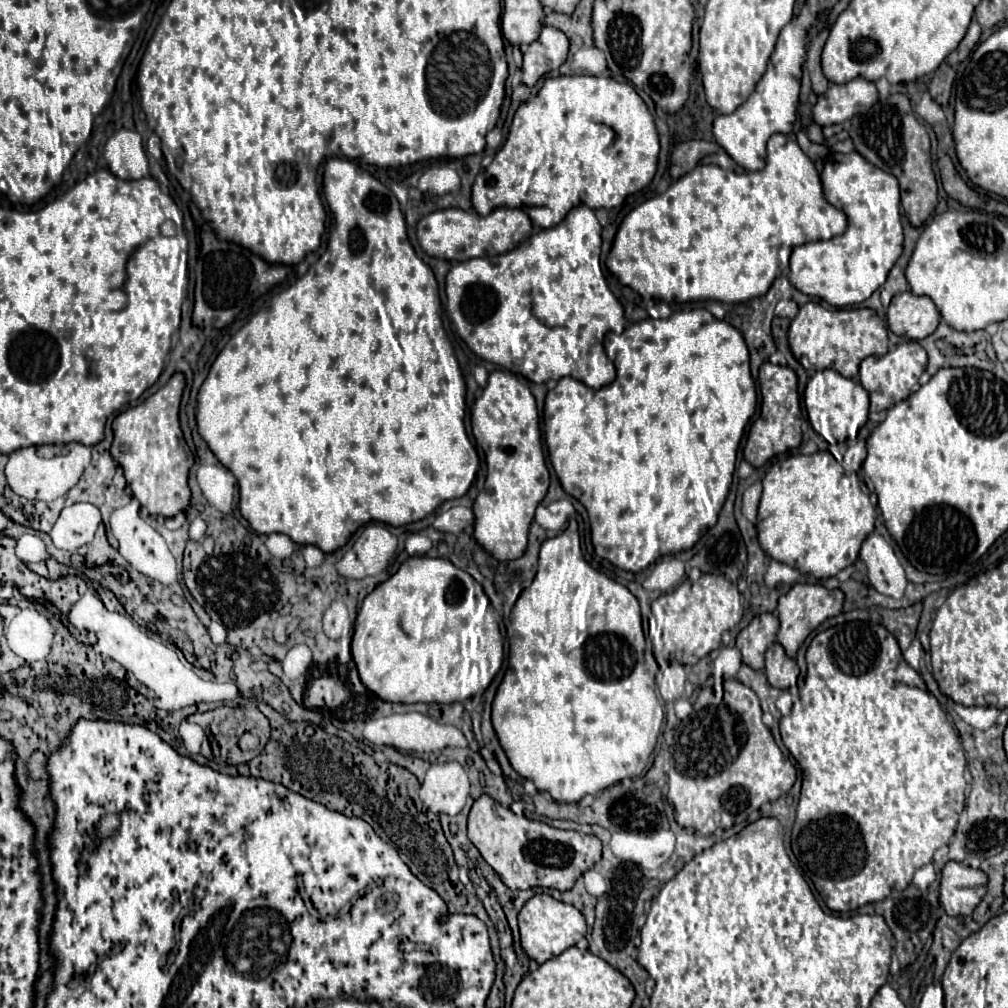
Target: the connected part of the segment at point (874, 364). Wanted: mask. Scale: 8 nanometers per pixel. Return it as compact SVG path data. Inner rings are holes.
M904 342L884 356L868 356L860 364L860 382L870 394L870 410L880 412L906 400L918 388L918 378L926 370L926 364L926 350L918 342Z

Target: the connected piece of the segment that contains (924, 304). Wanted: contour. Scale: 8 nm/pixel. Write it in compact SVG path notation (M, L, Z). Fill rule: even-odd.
M912 292L896 294L888 306L888 328L906 340L922 340L930 336L938 322L940 314L934 302L926 296L916 296Z

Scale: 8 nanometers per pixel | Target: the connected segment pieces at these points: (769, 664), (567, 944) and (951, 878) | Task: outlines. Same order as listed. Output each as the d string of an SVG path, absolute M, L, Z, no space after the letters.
M778 642L766 650L766 678L774 688L782 690L794 688L798 674L800 668L796 666L796 660L786 656Z
M536 894L534 898L530 898L526 902L526 906L522 908L518 922L520 922L522 948L538 964L544 964L546 960L576 946L576 942L586 936L586 920L584 920L582 912L570 904L554 900L548 894Z
M948 862L940 872L940 904L950 916L968 916L986 896L986 884L986 872Z

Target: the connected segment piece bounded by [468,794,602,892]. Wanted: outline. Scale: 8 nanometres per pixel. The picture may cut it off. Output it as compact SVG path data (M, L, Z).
M482 794L468 814L468 838L482 858L496 870L500 880L512 890L556 888L566 892L574 882L602 858L602 842L590 834L558 830L544 822L518 818L508 806Z

